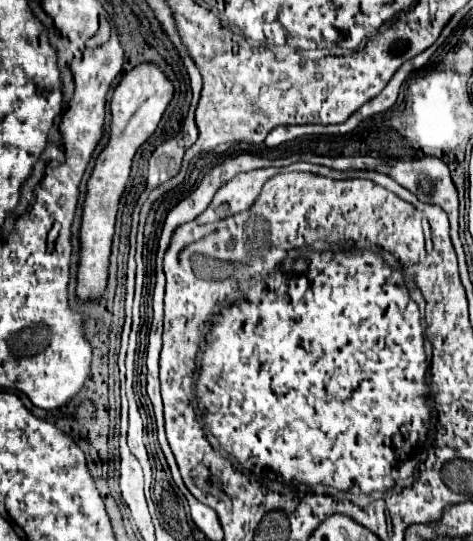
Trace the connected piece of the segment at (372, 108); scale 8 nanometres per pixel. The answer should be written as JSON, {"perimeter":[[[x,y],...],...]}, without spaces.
{"perimeter":[[[409,62],[403,64],[403,66],[397,70],[397,74],[389,80],[389,84],[385,86],[385,90],[383,90],[381,94],[377,94],[377,98],[373,98],[373,102],[365,102],[365,106],[361,106],[361,110],[357,110],[357,114],[353,114],[353,118],[349,118],[347,122],[343,122],[343,124],[339,124],[339,126],[331,126],[329,130],[331,130],[333,134],[347,134],[347,132],[353,130],[363,118],[369,118],[369,116],[373,116],[373,114],[379,114],[379,112],[389,110],[389,108],[395,104],[397,94],[399,94],[399,88],[401,88],[403,80],[407,78],[407,74],[409,74],[411,70],[413,70],[413,66],[411,66]]]}

